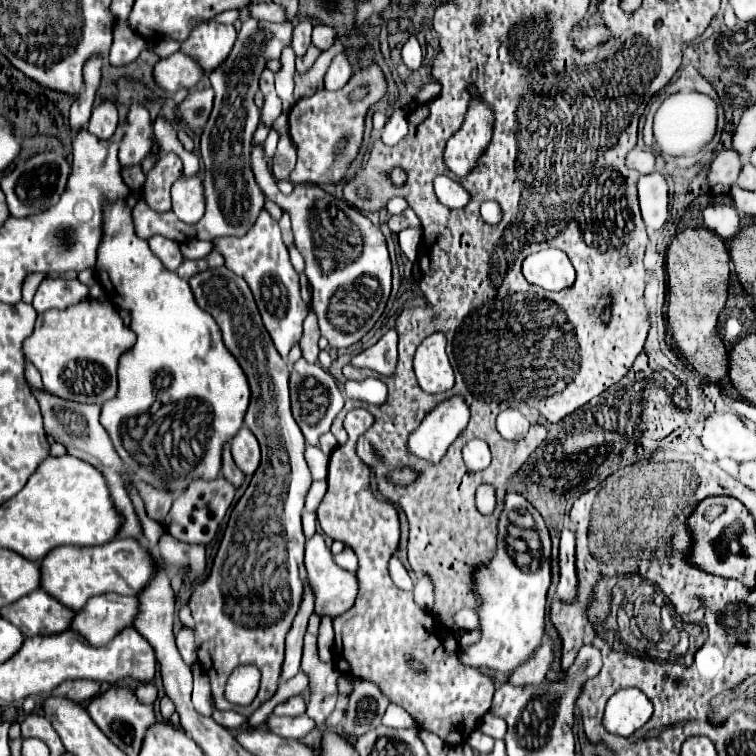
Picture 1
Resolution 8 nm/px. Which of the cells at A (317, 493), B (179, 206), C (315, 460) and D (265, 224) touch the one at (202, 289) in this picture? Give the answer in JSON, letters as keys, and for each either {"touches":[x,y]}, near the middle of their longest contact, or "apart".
{"A":{"touches":[306,494]},"B":"apart","C":{"touches":[307,462]},"D":{"touches":[257,309]}}

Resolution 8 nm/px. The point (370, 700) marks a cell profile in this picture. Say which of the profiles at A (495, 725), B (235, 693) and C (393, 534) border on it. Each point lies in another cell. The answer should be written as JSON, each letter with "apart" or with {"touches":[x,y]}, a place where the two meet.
{"A":"apart","B":"apart","C":{"touches":[375,685]}}

